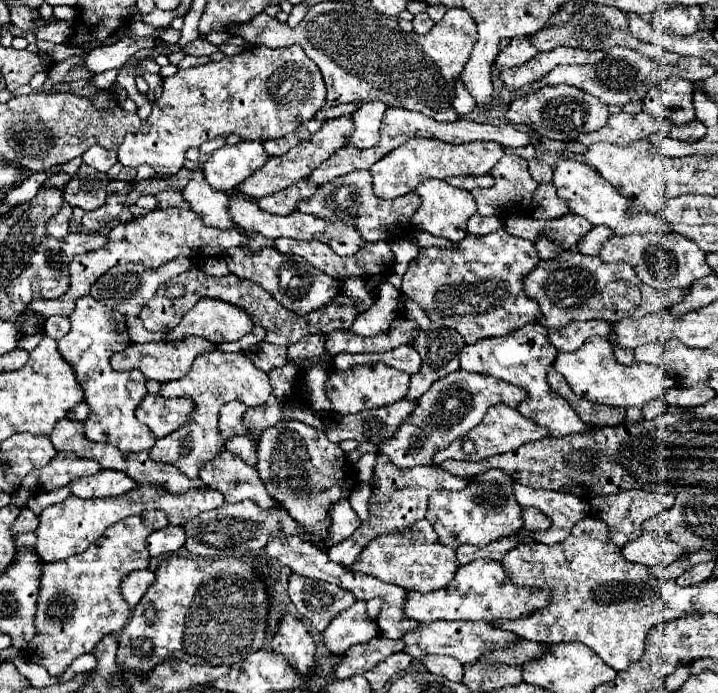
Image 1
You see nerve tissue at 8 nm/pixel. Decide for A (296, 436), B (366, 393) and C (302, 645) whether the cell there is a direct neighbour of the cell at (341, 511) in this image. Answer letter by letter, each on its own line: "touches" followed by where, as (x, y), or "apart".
A: touches (329, 518)
B: apart
C: apart

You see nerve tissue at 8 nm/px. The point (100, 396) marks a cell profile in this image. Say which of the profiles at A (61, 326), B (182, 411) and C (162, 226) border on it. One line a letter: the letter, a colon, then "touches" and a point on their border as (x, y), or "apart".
A: touches (69, 331)
B: touches (141, 421)
C: touches (76, 302)

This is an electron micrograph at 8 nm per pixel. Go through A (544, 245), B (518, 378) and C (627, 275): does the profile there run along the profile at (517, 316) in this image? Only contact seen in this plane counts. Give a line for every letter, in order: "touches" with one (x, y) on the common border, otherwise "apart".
A: touches (536, 251)
B: touches (501, 335)
C: touches (527, 295)

